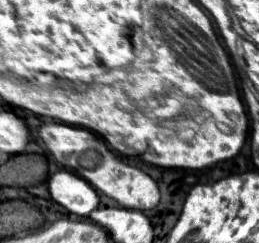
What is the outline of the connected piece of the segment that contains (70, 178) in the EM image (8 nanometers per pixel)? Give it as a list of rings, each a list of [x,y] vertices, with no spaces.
[[[70,170],[54,172],[48,178],[48,190],[54,202],[76,216],[88,216],[100,204],[100,196],[96,194],[96,190]]]

